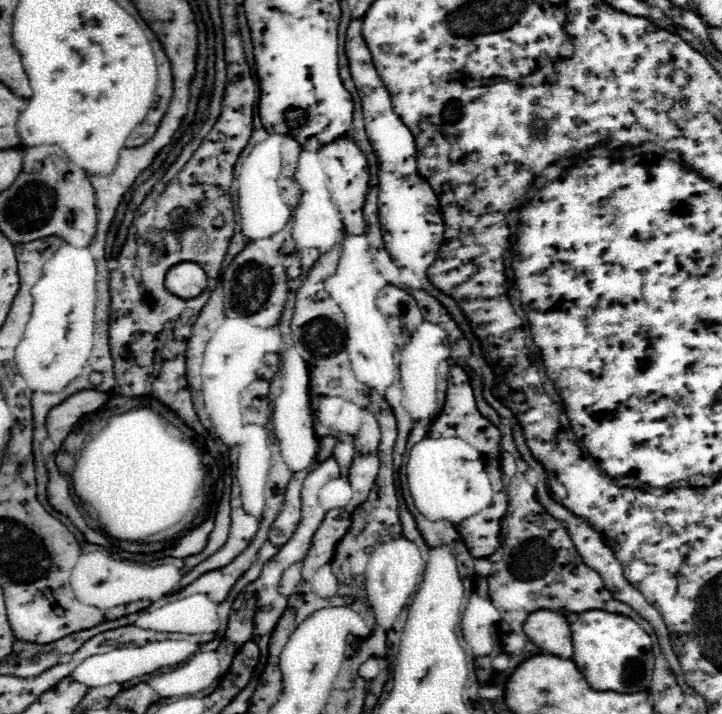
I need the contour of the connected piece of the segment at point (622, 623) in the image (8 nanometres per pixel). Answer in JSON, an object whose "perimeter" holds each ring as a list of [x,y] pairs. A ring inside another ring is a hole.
{"perimeter":[[[594,609],[580,613],[572,621],[572,643],[578,669],[588,677],[588,683],[598,691],[638,693],[648,691],[654,673],[654,653],[650,635],[630,617]]]}

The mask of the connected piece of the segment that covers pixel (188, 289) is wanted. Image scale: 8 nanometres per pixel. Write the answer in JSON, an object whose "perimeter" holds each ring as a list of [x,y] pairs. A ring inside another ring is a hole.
{"perimeter":[[[184,261],[166,273],[166,289],[180,299],[194,299],[206,289],[206,273],[198,263]]]}

